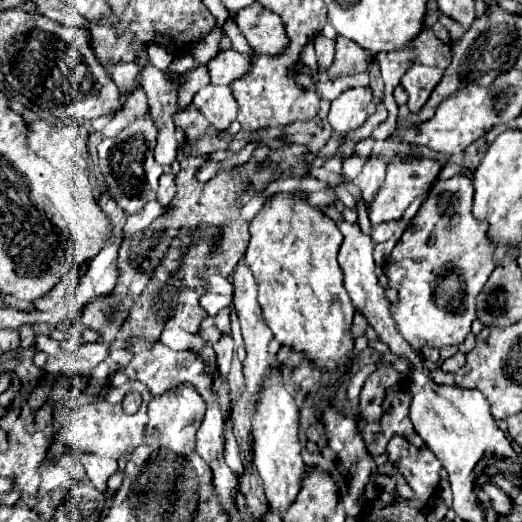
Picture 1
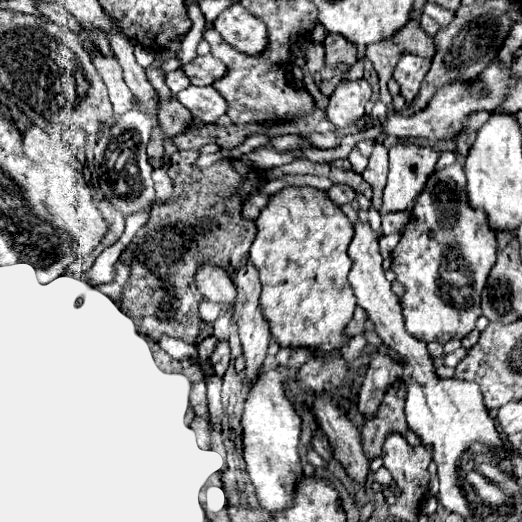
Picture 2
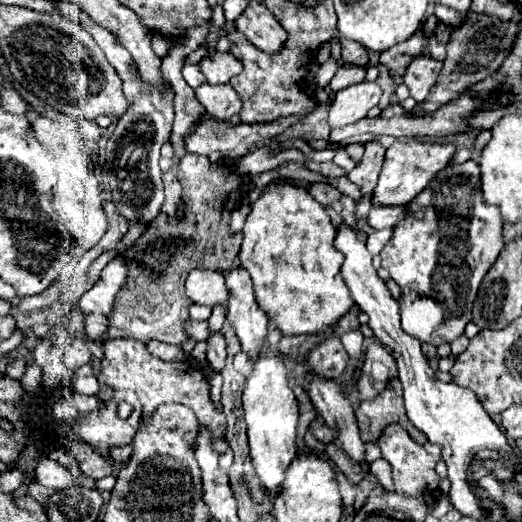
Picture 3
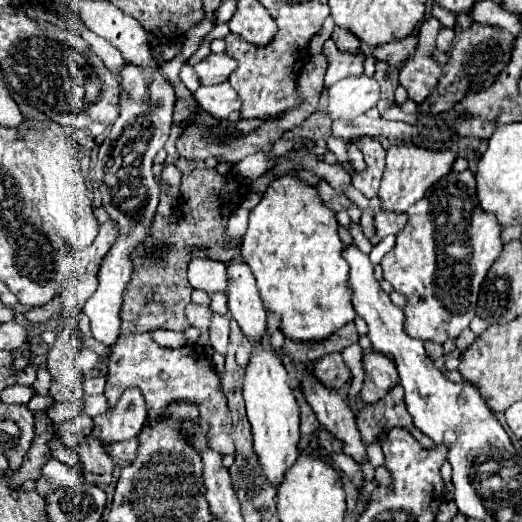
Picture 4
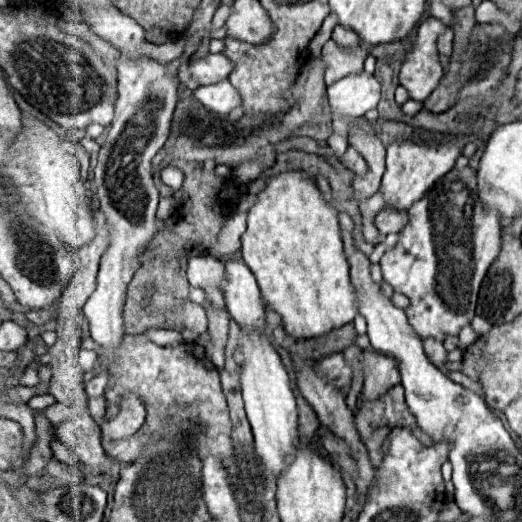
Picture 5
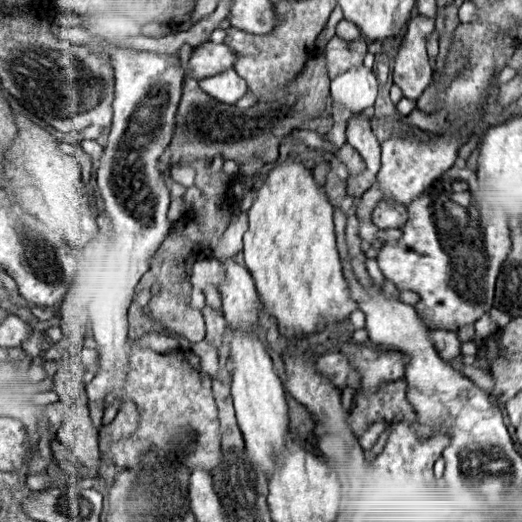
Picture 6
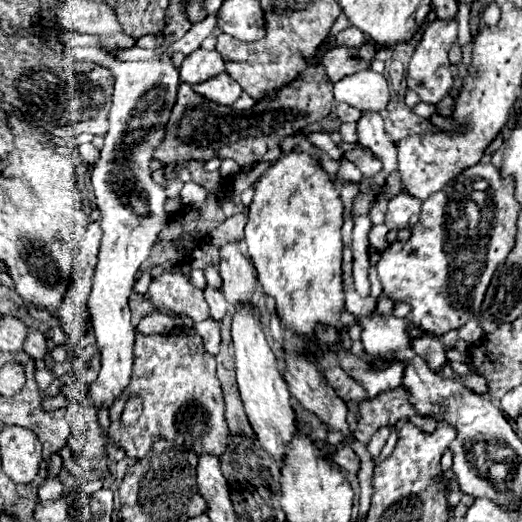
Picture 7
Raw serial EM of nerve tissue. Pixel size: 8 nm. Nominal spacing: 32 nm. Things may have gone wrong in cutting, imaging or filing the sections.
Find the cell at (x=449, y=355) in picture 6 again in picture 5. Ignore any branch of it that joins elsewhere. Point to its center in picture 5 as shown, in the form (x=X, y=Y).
(x=437, y=353)

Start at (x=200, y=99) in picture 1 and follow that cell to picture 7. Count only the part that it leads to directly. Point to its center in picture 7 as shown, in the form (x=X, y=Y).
(x=221, y=89)

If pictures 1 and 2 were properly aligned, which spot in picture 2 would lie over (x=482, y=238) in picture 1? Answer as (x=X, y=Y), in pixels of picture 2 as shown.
(x=479, y=230)

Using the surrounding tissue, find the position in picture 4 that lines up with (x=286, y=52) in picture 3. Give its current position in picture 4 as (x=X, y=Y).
(x=280, y=45)

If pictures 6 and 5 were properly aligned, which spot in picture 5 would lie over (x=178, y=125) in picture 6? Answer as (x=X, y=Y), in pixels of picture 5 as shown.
(x=171, y=130)

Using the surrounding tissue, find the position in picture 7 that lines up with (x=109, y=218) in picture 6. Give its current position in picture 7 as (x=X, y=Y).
(x=104, y=212)

